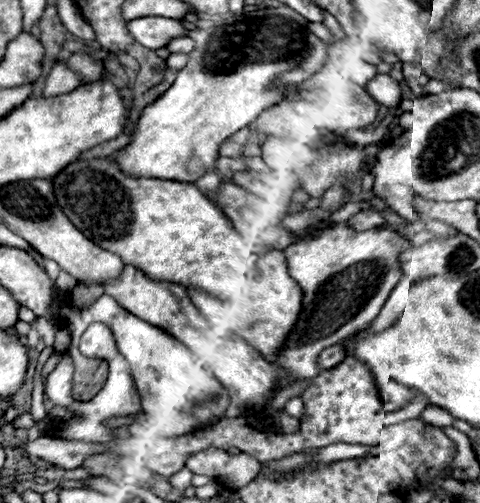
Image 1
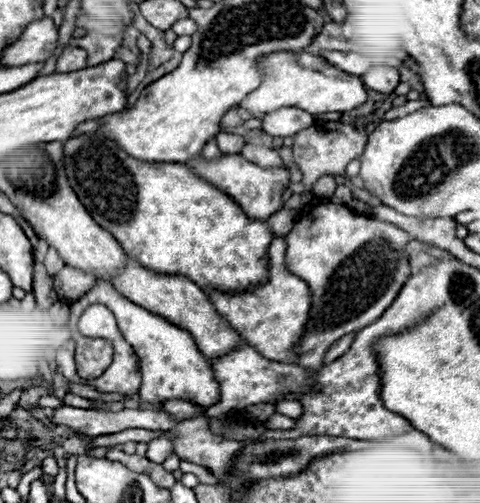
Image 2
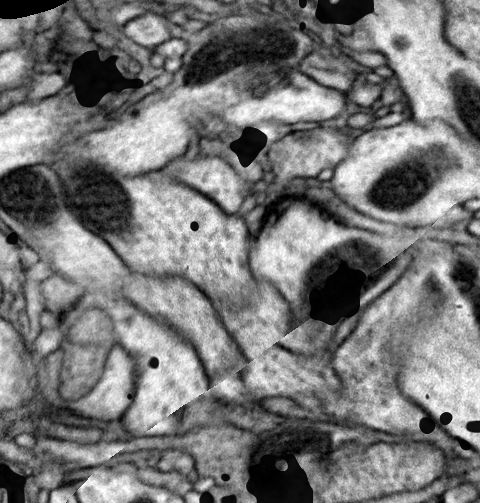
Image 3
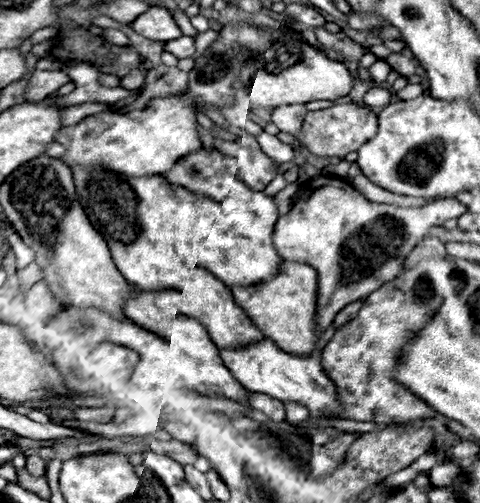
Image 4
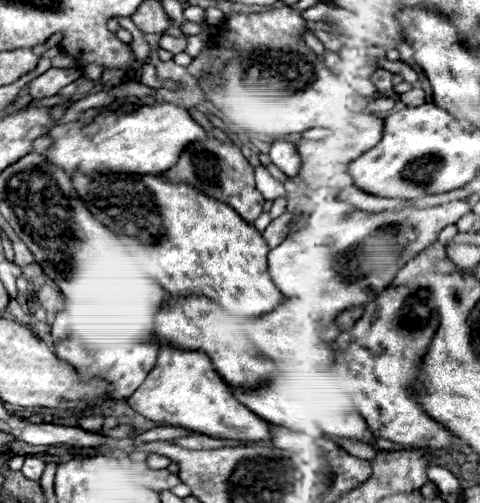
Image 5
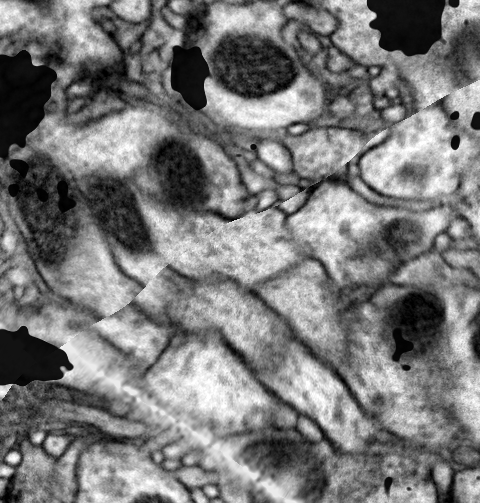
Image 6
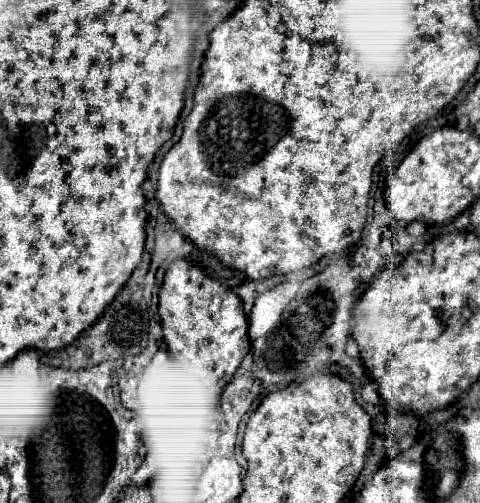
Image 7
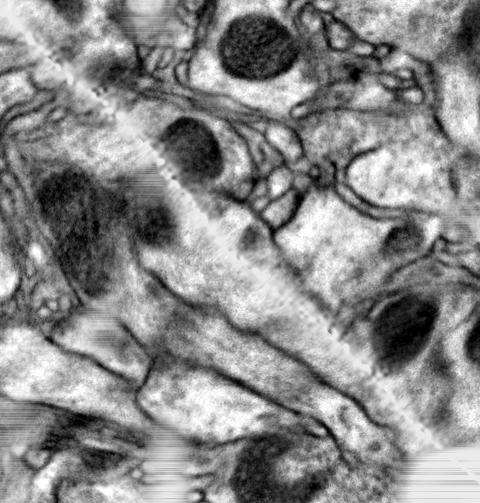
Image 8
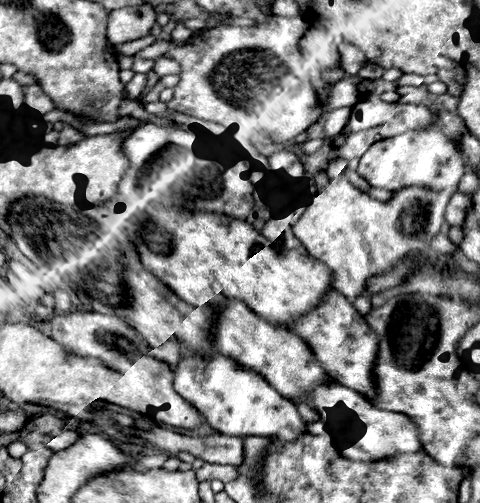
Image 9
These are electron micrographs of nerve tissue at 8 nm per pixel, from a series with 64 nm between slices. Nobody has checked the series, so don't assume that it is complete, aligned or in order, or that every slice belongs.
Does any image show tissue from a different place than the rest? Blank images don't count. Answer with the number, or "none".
7

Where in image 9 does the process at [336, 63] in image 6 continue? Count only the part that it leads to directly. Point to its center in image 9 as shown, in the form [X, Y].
[354, 62]

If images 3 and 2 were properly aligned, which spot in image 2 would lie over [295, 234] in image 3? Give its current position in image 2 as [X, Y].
[328, 232]

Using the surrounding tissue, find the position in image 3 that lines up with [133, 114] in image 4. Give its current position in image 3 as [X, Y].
[122, 118]

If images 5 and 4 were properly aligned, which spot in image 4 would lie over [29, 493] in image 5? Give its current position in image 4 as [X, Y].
[32, 487]

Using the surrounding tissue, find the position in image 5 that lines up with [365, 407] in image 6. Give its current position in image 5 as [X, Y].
[370, 418]

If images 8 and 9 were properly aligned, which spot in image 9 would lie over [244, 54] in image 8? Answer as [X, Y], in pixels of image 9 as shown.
[242, 87]

